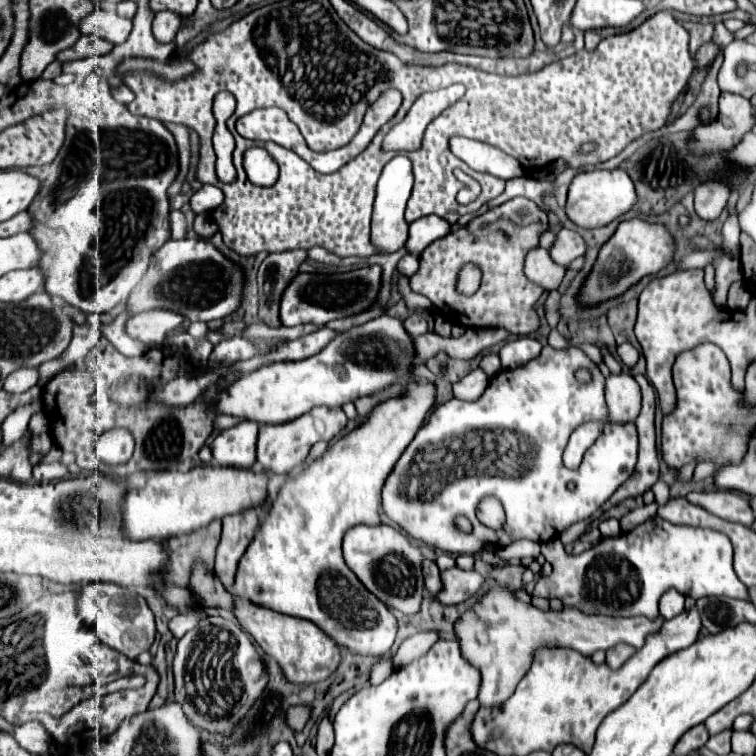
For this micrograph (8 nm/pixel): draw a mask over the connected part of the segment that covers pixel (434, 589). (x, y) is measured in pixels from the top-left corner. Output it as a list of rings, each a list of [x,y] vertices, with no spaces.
[[[424,560],[424,582],[426,582],[426,588],[430,592],[430,596],[436,596],[440,590],[442,590],[442,580],[440,580],[440,570],[436,566],[436,562],[432,560]]]

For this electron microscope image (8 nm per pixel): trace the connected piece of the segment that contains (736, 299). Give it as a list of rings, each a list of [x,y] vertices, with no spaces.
[[[738,280],[730,286],[730,292],[728,292],[728,308],[734,308],[734,310],[744,310],[746,304],[750,300],[750,292],[746,290],[744,282]]]

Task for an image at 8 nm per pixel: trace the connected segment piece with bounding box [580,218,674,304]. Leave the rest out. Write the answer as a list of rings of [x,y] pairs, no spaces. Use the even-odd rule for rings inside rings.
[[[638,218],[620,222],[616,234],[600,250],[598,262],[594,264],[594,270],[584,284],[584,290],[580,296],[582,302],[596,304],[622,294],[632,284],[636,284],[642,276],[654,274],[660,268],[664,268],[670,262],[672,252],[674,252],[674,240],[662,224],[650,224]]]

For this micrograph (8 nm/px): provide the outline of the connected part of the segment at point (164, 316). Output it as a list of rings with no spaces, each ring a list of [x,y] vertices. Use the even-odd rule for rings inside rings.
[[[154,308],[132,316],[126,322],[126,332],[132,338],[144,342],[148,348],[160,348],[166,336],[184,320],[186,318],[178,312],[170,312],[166,308]]]

